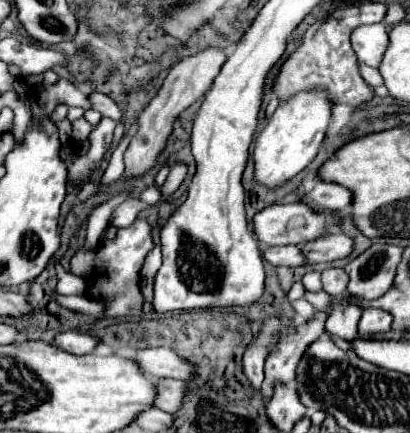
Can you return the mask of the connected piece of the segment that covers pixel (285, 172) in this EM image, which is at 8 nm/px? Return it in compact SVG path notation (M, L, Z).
M305 91L279 105L267 121L265 129L259 133L251 153L255 183L275 189L301 173L317 155L317 149L327 131L331 109L333 105L329 103L325 91Z

